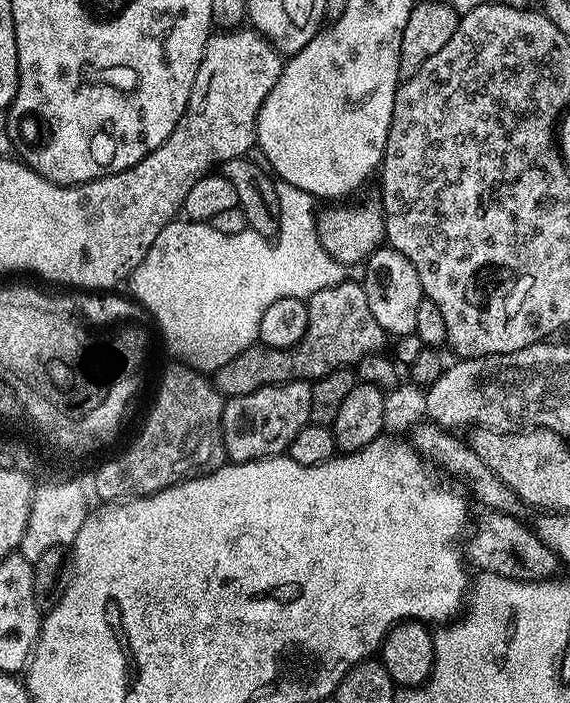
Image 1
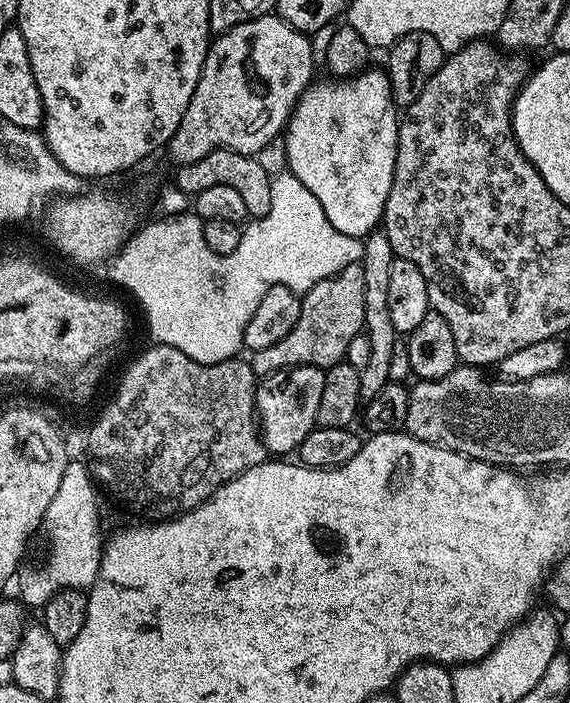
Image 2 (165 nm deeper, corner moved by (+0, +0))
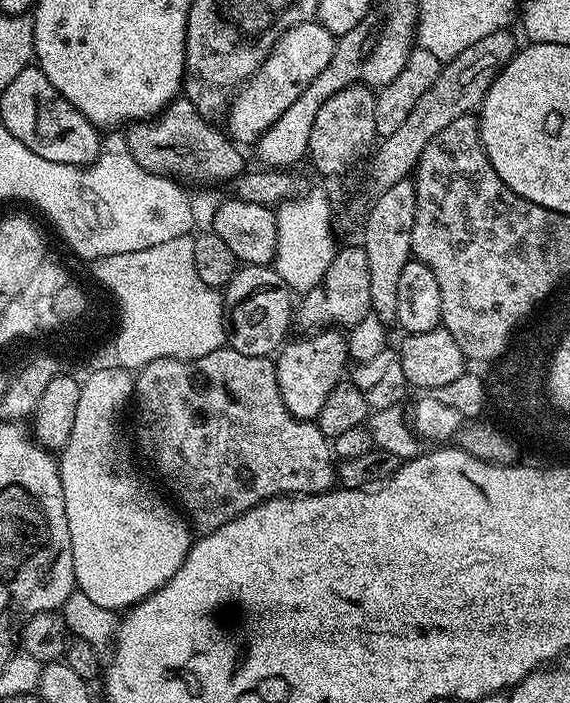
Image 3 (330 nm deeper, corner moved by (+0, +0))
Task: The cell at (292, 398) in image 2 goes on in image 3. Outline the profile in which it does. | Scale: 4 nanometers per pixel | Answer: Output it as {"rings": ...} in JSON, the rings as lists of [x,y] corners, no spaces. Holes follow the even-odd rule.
{"rings":[[[316,330],[300,339],[304,340],[294,341],[295,339],[293,339],[291,342],[285,343],[275,357],[278,390],[282,394],[282,402],[286,402],[286,410],[290,410],[290,414],[294,414],[294,418],[315,421],[316,416],[322,414],[322,406],[326,402],[326,397],[334,391],[334,386],[338,386],[345,379],[344,367],[349,367],[350,364],[348,337],[340,330]]]}

